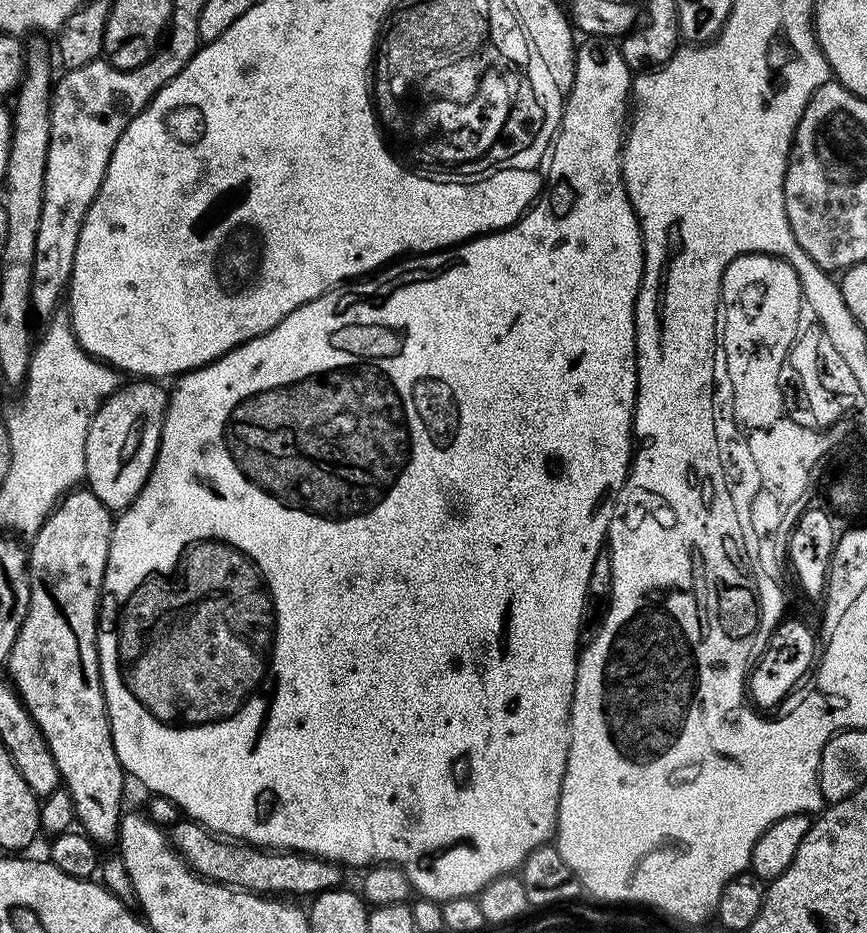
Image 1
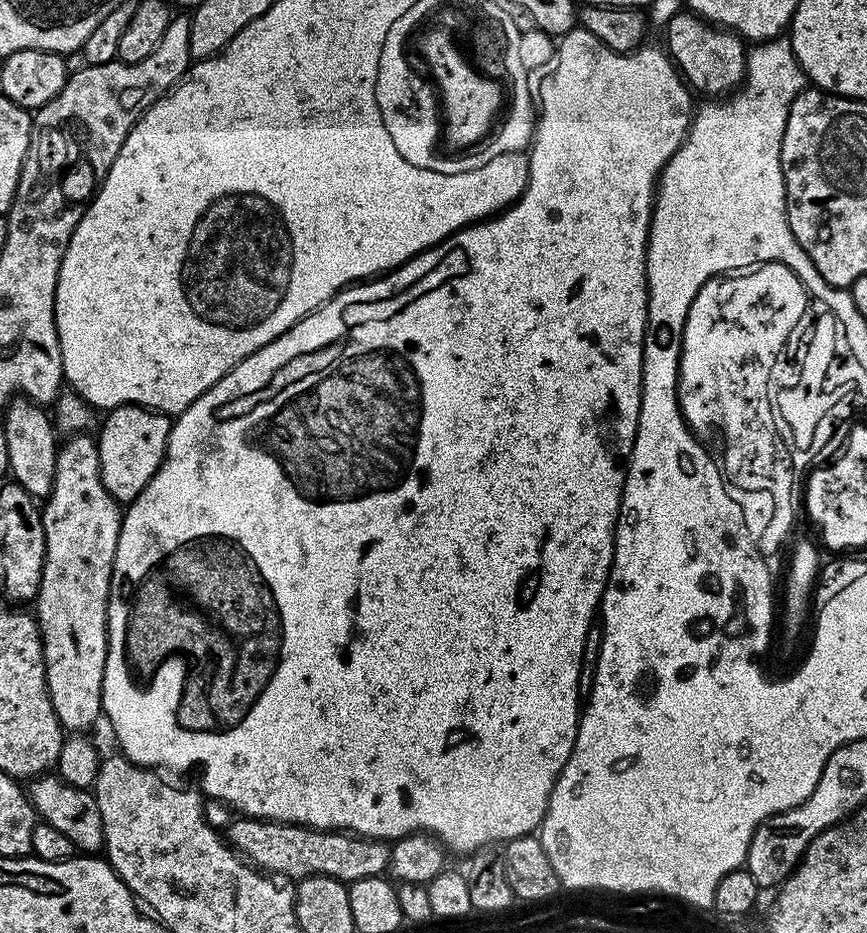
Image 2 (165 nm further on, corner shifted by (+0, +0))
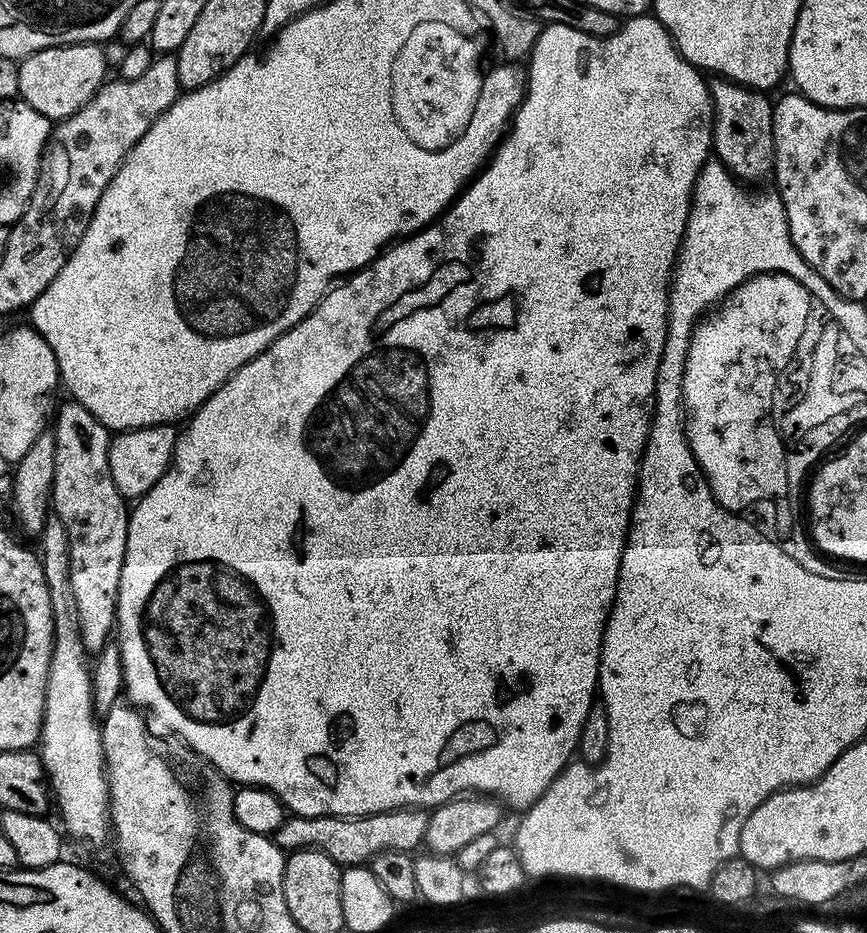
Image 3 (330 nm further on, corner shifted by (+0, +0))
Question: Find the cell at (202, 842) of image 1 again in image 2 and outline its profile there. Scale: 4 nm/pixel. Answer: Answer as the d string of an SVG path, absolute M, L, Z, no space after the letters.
M237 815L232 818L226 829L226 843L259 871L285 881L292 880L288 882L325 876L350 885L362 878L384 876L390 862L390 847L385 841L370 840L367 836L349 834L343 830L279 824L276 820L259 820L253 816Z

